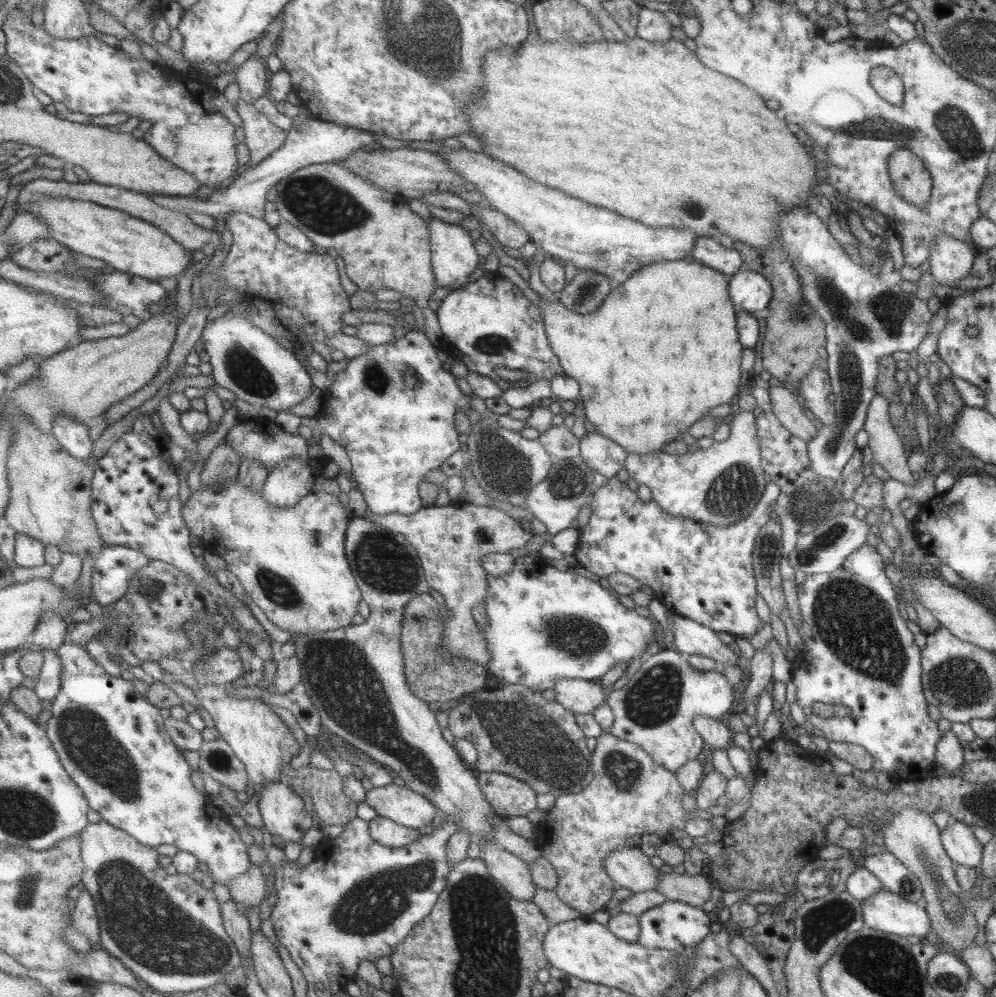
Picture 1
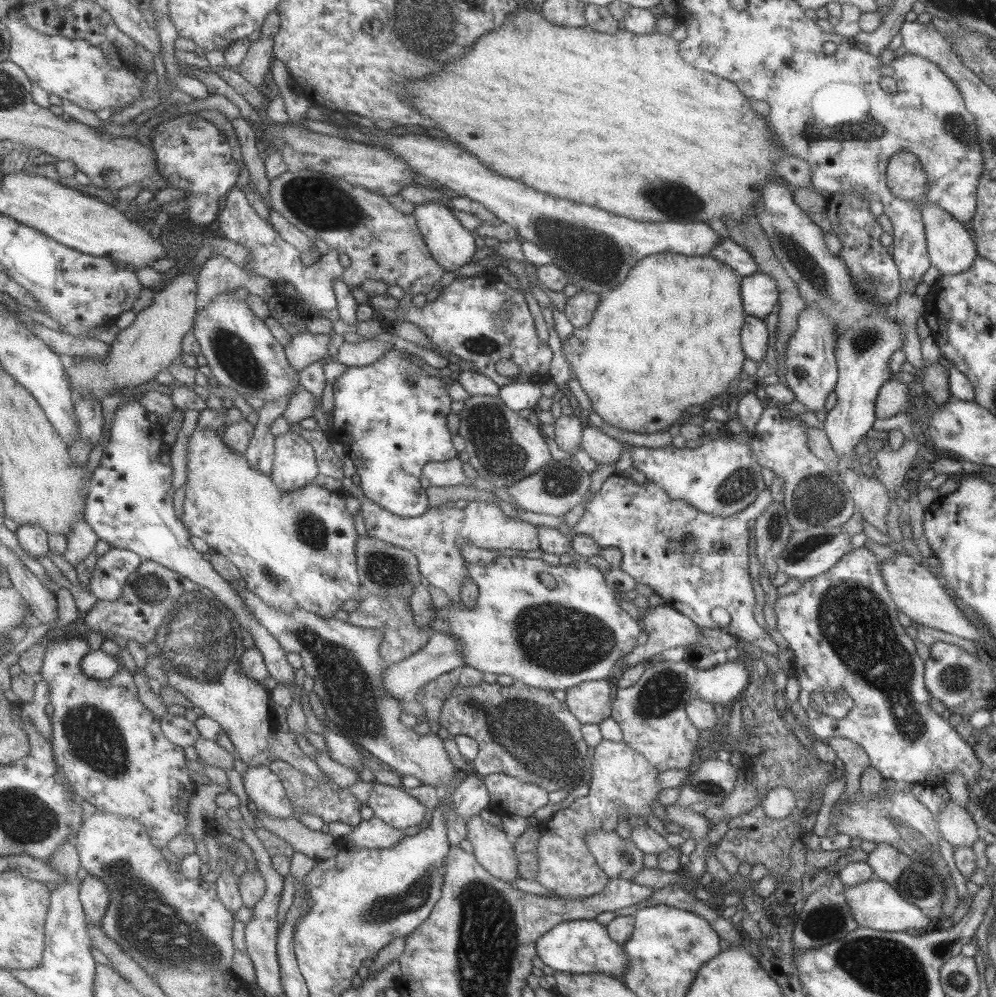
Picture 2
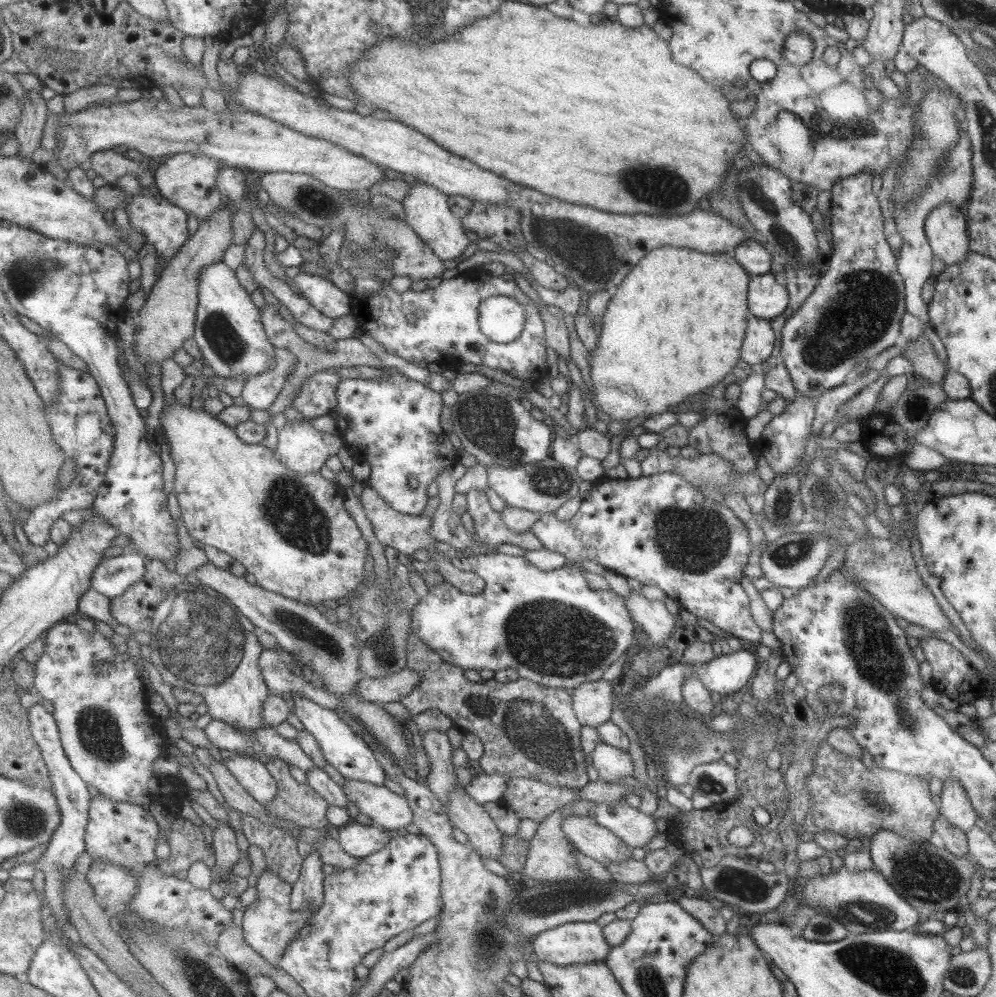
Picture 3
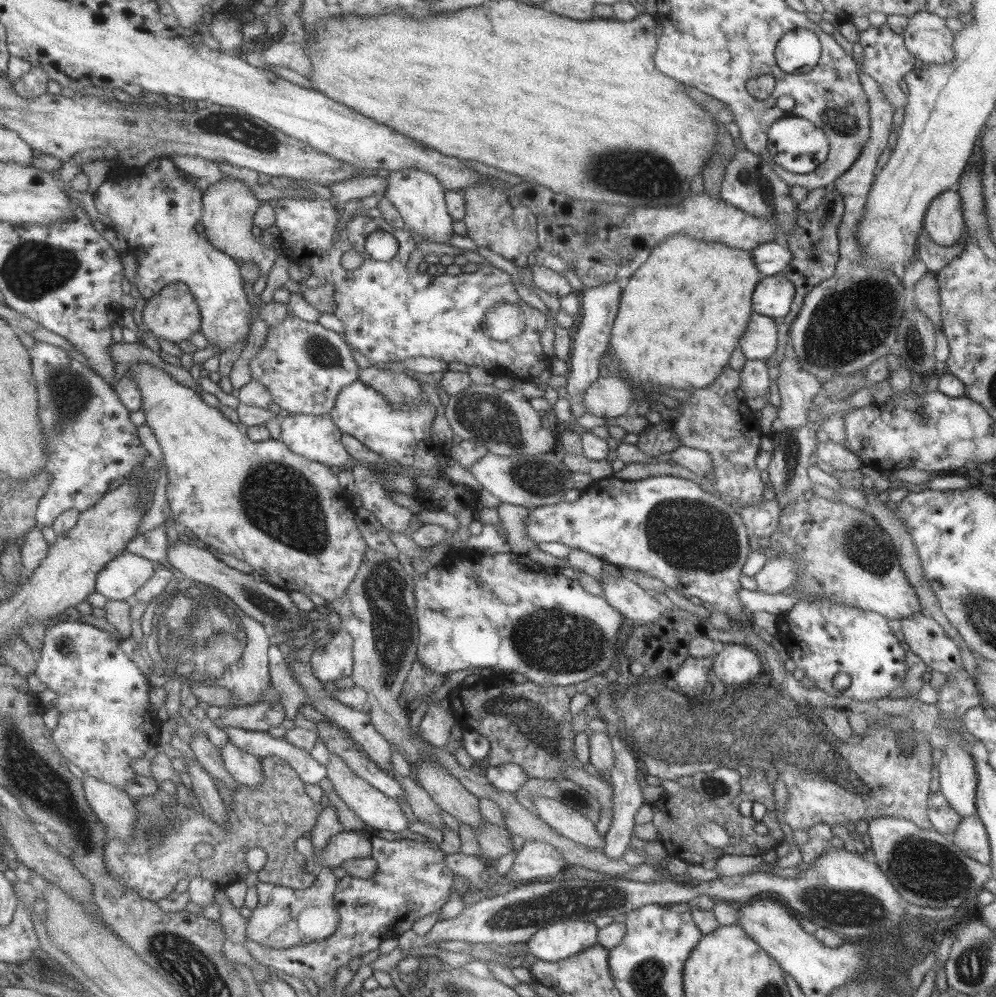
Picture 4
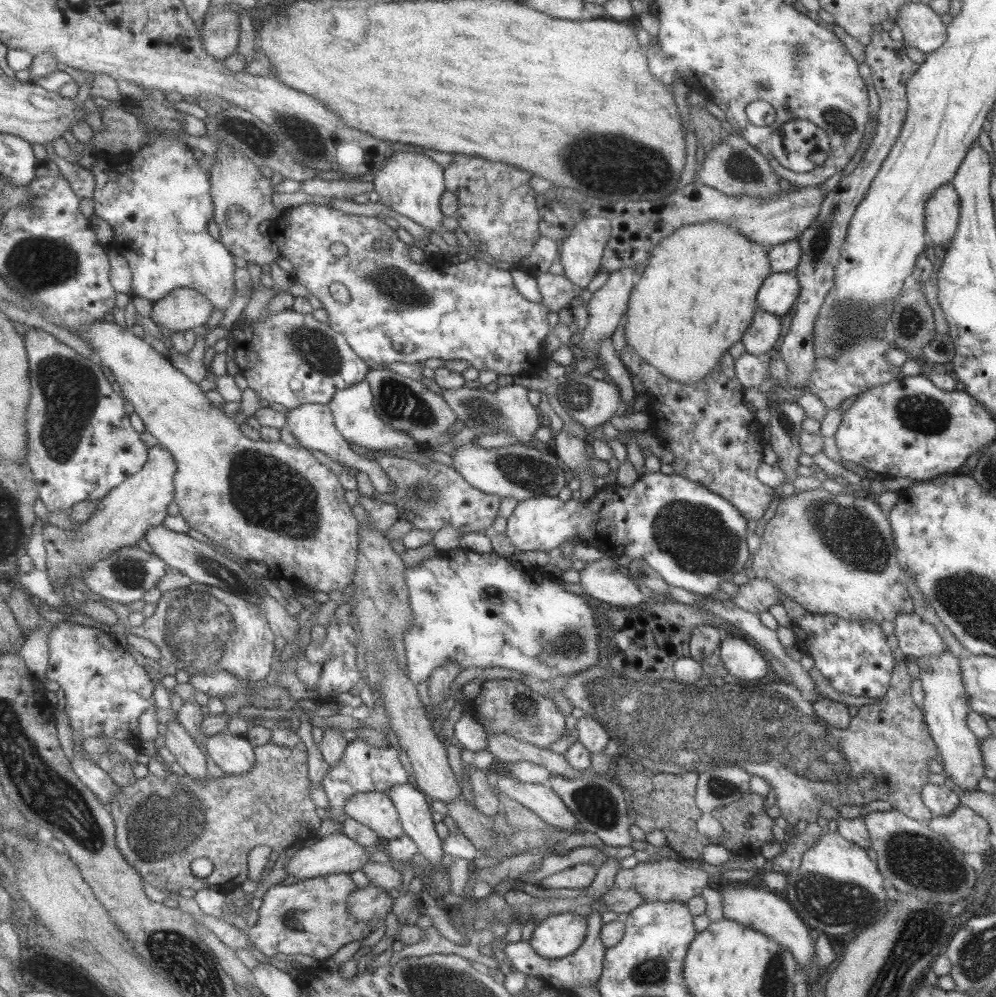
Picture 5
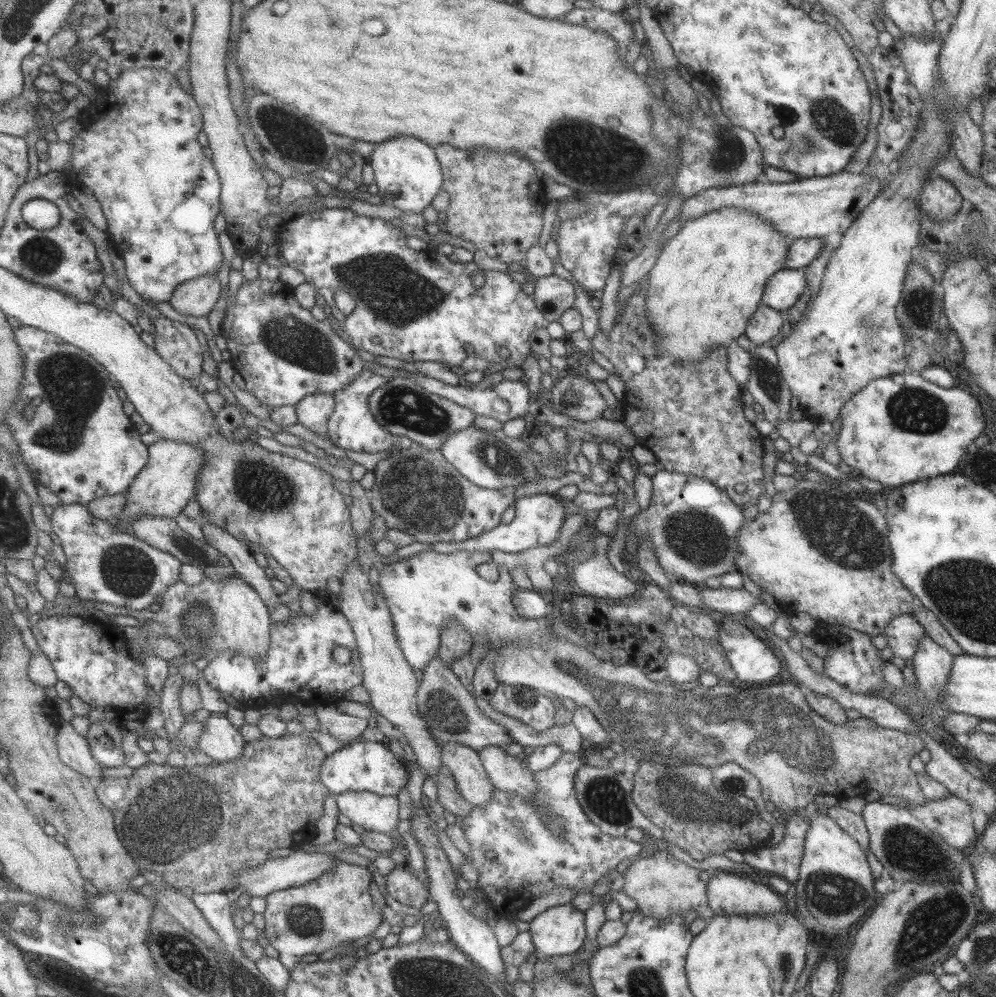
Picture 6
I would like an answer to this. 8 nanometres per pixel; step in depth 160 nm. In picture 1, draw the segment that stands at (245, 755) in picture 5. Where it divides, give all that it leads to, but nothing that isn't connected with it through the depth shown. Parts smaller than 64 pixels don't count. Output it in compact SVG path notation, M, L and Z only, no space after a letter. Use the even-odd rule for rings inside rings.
M274 780L262 786L258 806L264 826L273 836L279 836L284 843L300 843L309 828L313 828L313 818L305 808L299 793L291 792L285 780Z

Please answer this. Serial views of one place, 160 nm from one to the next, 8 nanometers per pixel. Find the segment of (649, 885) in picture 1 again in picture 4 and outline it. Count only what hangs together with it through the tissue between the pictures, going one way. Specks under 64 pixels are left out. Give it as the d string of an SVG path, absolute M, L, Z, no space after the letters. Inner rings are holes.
M534 796L533 808L543 822L557 834L586 846L587 848L604 849L604 836L600 836L595 825L579 812L556 802L552 798Z

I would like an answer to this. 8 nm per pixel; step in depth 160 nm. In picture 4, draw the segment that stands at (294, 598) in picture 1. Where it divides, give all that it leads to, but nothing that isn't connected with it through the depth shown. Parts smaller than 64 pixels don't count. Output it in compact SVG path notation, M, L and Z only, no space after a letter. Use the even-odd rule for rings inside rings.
M145 362L128 364L128 367L127 373L139 383L139 388L141 388L144 396L144 407L142 409L145 411L146 422L153 427L154 433L164 450L170 478L168 499L172 508L173 520L178 527L190 529L191 533L199 541L213 546L224 554L235 556L235 558L251 564L251 567L259 575L265 577L266 582L279 586L285 591L299 591L307 597L311 596L311 594L319 595L327 604L330 604L337 598L341 598L341 595L345 594L345 590L352 585L353 579L359 572L359 564L361 564L361 558L363 558L363 552L367 550L367 546L365 546L365 542L363 542L363 538L361 538L361 534L357 530L357 524L353 522L353 512L349 508L349 503L346 499L347 494L343 494L343 488L337 484L335 474L324 464L313 462L306 456L295 453L282 440L271 438L264 441L254 441L249 438L249 435L243 434L237 428L237 424L228 415L221 412L218 407L205 404L197 391L175 381L173 377L161 368Z

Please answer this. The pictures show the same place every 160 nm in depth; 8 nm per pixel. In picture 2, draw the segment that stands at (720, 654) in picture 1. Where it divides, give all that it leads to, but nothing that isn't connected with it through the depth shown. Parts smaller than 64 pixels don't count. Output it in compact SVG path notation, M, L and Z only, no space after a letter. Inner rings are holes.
M667 604L642 610L639 622L647 634L643 645L635 645L623 658L623 664L616 673L660 655L664 649L684 648L702 642L698 626L684 614L673 610Z

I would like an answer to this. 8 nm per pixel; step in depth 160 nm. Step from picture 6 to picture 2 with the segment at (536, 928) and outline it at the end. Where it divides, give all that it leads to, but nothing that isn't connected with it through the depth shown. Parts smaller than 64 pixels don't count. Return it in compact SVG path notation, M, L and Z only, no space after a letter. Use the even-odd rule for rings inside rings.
M595 919L563 921L552 926L536 940L536 955L553 971L569 974L602 972L621 979L628 972L626 952L622 945L609 938L605 925Z

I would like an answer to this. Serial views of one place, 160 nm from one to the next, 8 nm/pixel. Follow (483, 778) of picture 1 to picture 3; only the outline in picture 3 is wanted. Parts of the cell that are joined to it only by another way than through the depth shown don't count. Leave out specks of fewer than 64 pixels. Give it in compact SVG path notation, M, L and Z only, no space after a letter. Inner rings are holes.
M507 777L506 785L499 798L499 804L510 809L520 819L530 818L539 824L539 821L542 821L545 816L549 816L551 812L561 809L572 801L579 801L579 797L575 795L578 790L579 788L567 788L566 786L557 787L531 778Z

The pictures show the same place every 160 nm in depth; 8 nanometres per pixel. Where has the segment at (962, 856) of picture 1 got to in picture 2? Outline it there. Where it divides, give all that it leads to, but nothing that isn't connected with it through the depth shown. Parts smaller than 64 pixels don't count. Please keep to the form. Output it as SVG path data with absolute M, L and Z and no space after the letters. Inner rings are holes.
M949 800L945 803L945 808L938 814L937 832L944 838L950 846L973 846L976 842L980 830L976 828L972 816Z

